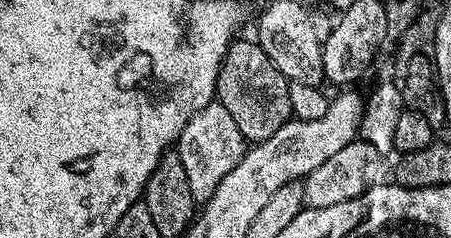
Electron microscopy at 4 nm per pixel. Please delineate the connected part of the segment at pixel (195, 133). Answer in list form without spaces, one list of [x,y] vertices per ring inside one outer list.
[[[211,102],[194,113],[176,141],[176,151],[180,162],[184,162],[184,174],[188,174],[192,198],[196,202],[205,202],[212,198],[224,174],[228,174],[228,170],[232,170],[232,166],[240,162],[247,147],[248,141],[236,126],[235,119],[220,103]]]

